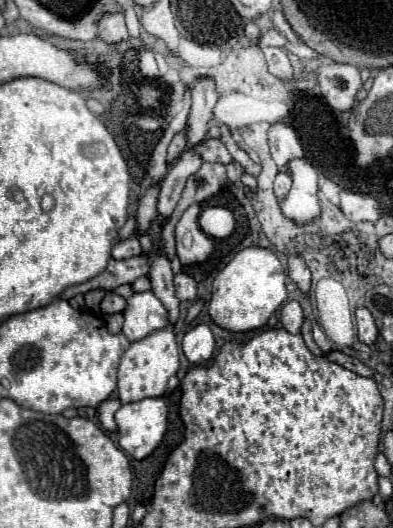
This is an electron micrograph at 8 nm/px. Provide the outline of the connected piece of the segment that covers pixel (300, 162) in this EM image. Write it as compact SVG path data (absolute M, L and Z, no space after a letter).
M292 159L288 163L292 173L292 189L280 207L286 217L294 219L296 223L306 223L320 213L318 203L318 171L308 159Z

